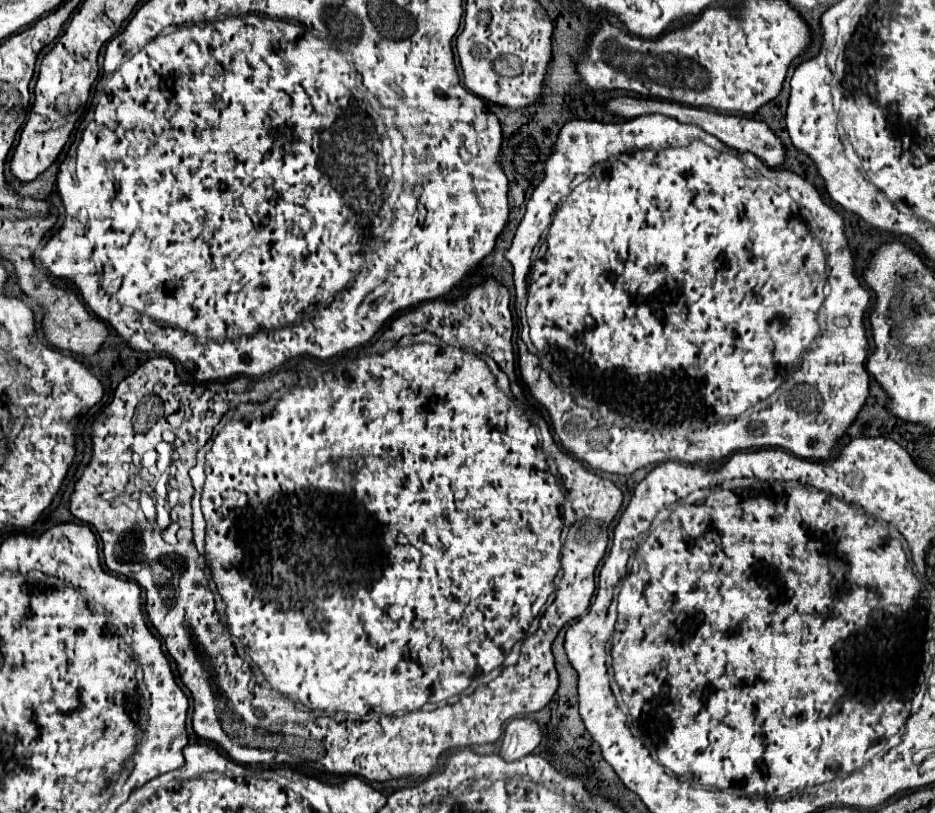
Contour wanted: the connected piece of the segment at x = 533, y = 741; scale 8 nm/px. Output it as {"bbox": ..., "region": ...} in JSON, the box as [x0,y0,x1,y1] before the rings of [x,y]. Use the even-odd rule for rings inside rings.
{"bbox":[501,718,543,762],"region":[[[515,718],[507,724],[503,744],[501,744],[501,758],[505,762],[519,760],[531,754],[543,738],[539,724],[531,718]]]}

